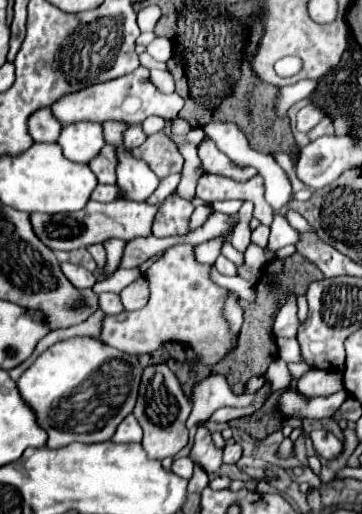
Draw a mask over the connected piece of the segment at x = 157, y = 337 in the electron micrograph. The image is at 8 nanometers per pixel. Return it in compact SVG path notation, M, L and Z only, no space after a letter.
M175 244L167 248L145 274L151 288L147 306L135 312L107 316L101 340L127 354L153 352L163 342L179 342L191 346L195 354L201 356L203 364L217 364L229 350L233 350L233 346L237 346L237 338L231 340L229 326L221 314L229 290L213 284L209 270L211 266L201 266L193 258L191 244Z

